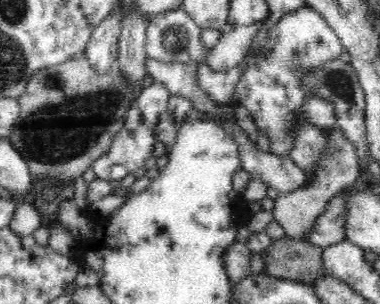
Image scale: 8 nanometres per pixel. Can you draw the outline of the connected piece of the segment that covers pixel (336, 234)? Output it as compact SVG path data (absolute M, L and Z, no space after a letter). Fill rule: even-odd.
M342 194L334 196L325 211L315 220L305 240L324 250L330 248L331 244L347 239L344 228L346 207L346 198Z

